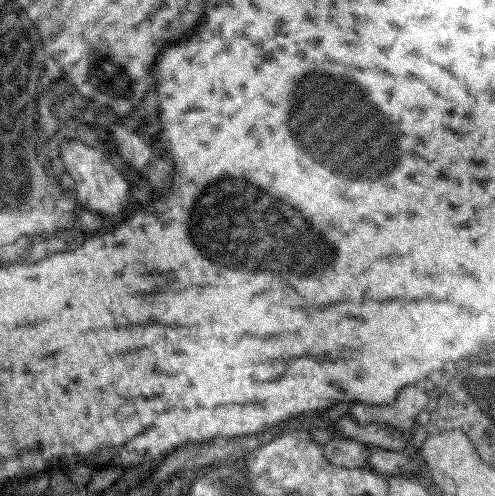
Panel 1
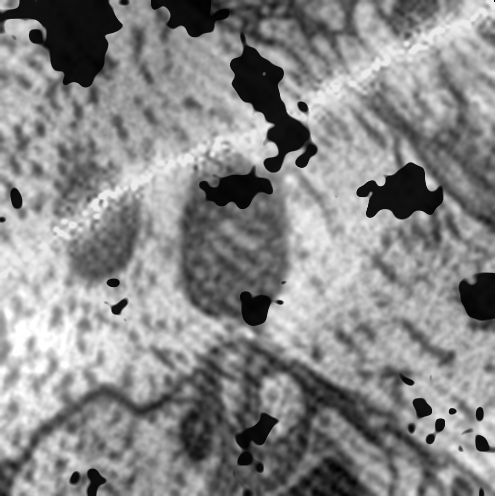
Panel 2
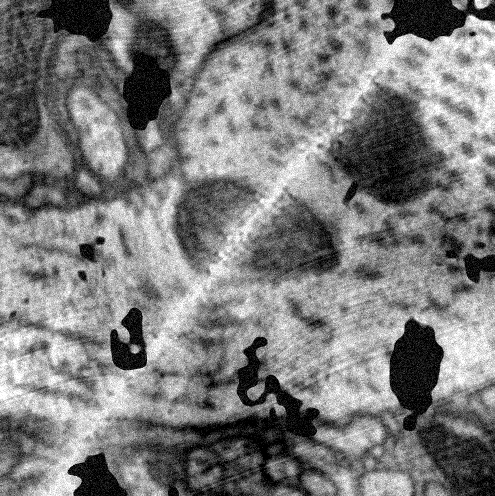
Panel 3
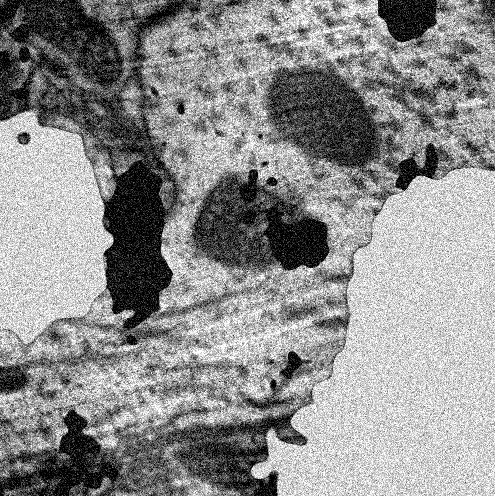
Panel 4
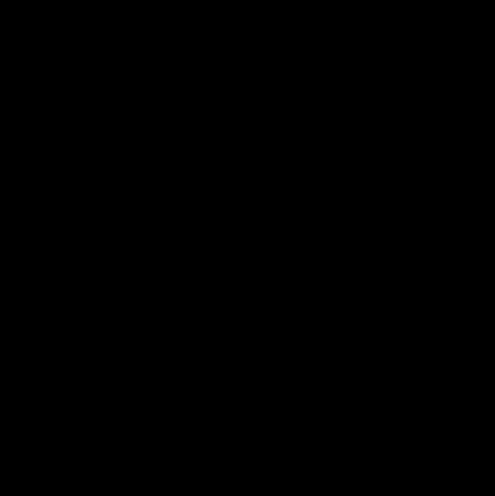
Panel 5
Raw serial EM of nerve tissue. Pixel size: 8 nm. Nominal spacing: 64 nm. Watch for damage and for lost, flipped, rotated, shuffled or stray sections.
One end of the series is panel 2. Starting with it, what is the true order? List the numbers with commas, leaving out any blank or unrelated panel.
2, 1, 3, 4

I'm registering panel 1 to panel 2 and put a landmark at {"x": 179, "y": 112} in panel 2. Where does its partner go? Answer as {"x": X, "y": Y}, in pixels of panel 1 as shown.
{"x": 399, "y": 282}

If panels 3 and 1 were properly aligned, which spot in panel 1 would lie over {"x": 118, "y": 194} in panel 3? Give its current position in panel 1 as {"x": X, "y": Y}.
{"x": 124, "y": 221}

